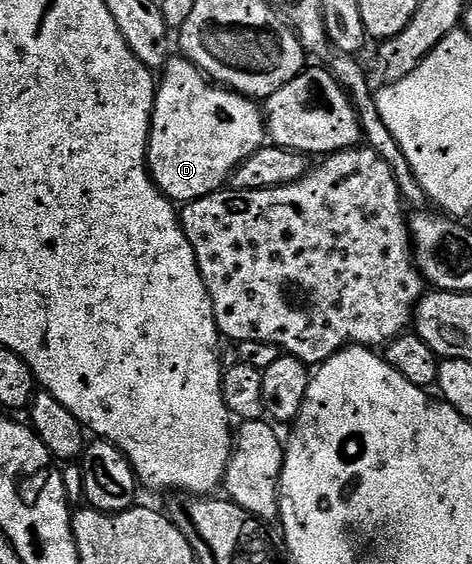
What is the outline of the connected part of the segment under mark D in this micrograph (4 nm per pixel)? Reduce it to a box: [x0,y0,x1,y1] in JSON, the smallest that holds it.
[146,56,267,204]

